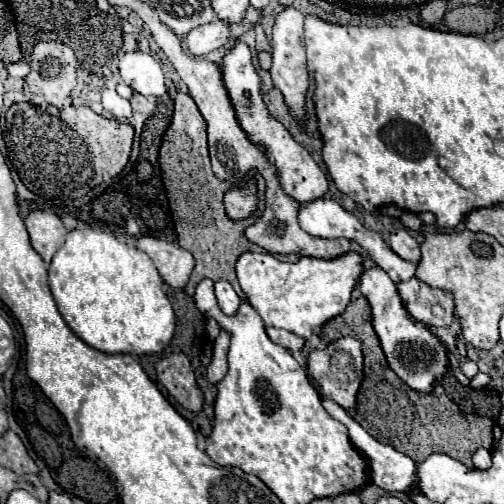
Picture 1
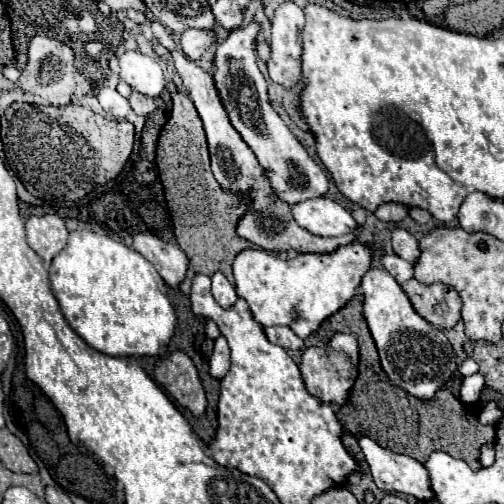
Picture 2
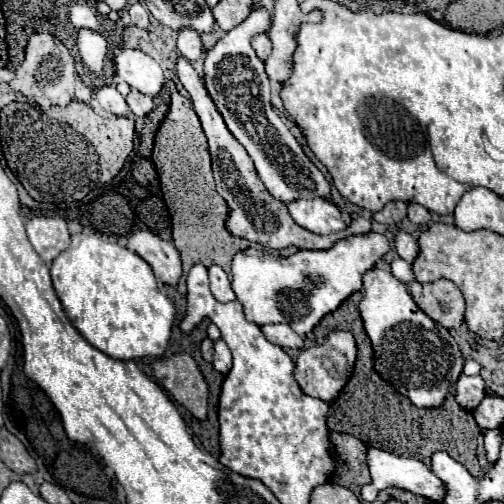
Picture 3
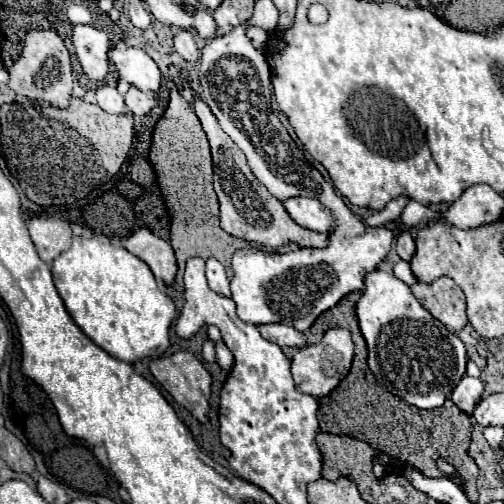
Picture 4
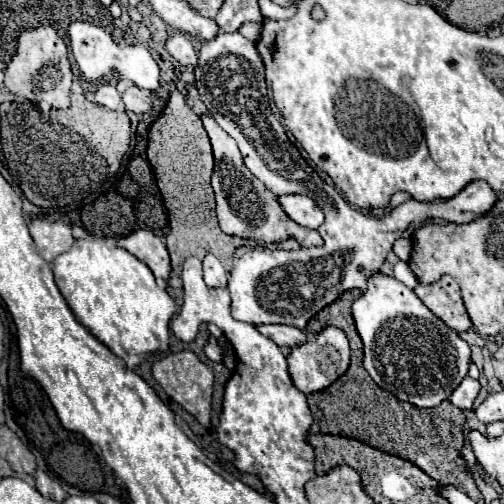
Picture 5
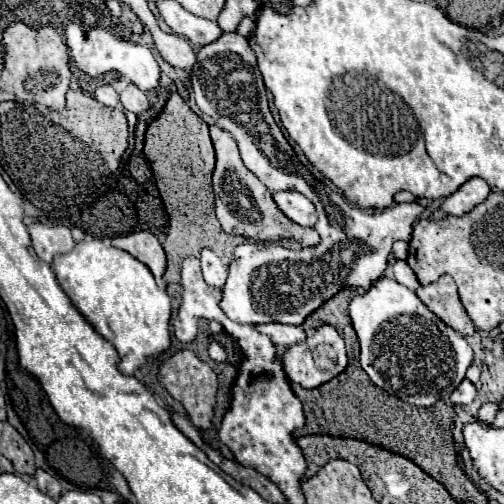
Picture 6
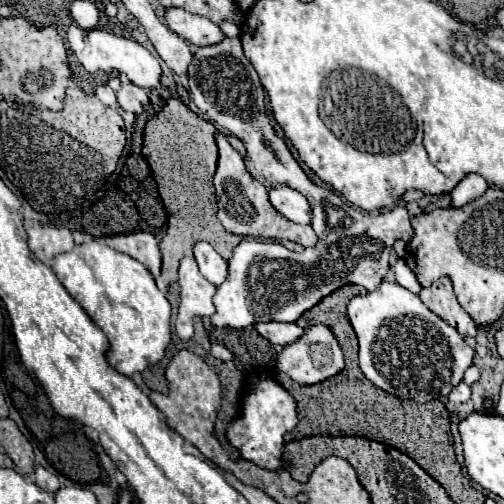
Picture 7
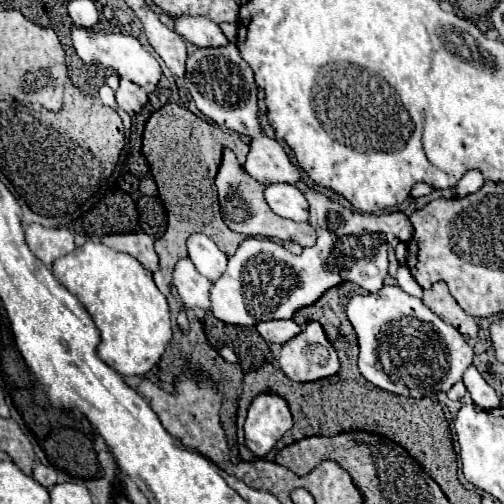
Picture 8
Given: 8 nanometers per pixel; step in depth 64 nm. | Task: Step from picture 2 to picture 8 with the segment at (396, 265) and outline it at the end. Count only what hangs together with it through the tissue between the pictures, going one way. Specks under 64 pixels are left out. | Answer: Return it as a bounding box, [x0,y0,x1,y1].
[396,264,422,298]

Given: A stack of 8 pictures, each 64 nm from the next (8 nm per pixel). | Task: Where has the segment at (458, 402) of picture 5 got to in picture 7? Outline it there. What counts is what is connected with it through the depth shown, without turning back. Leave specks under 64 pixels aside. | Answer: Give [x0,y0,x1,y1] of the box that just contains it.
[448,382,470,404]

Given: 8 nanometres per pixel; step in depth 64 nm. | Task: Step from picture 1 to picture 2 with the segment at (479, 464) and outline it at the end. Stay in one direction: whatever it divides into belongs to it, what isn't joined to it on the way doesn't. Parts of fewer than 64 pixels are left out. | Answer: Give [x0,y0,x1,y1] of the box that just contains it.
[478,444,494,466]

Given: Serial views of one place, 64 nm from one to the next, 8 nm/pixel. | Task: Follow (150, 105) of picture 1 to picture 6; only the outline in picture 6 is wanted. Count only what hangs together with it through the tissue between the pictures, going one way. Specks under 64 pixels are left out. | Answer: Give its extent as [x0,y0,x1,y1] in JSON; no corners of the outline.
[120,84,150,114]

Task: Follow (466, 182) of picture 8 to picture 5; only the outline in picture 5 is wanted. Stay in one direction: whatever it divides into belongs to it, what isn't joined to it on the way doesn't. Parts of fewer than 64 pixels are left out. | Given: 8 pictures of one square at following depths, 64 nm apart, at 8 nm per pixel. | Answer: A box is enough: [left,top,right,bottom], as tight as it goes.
[196,32,498,330]

